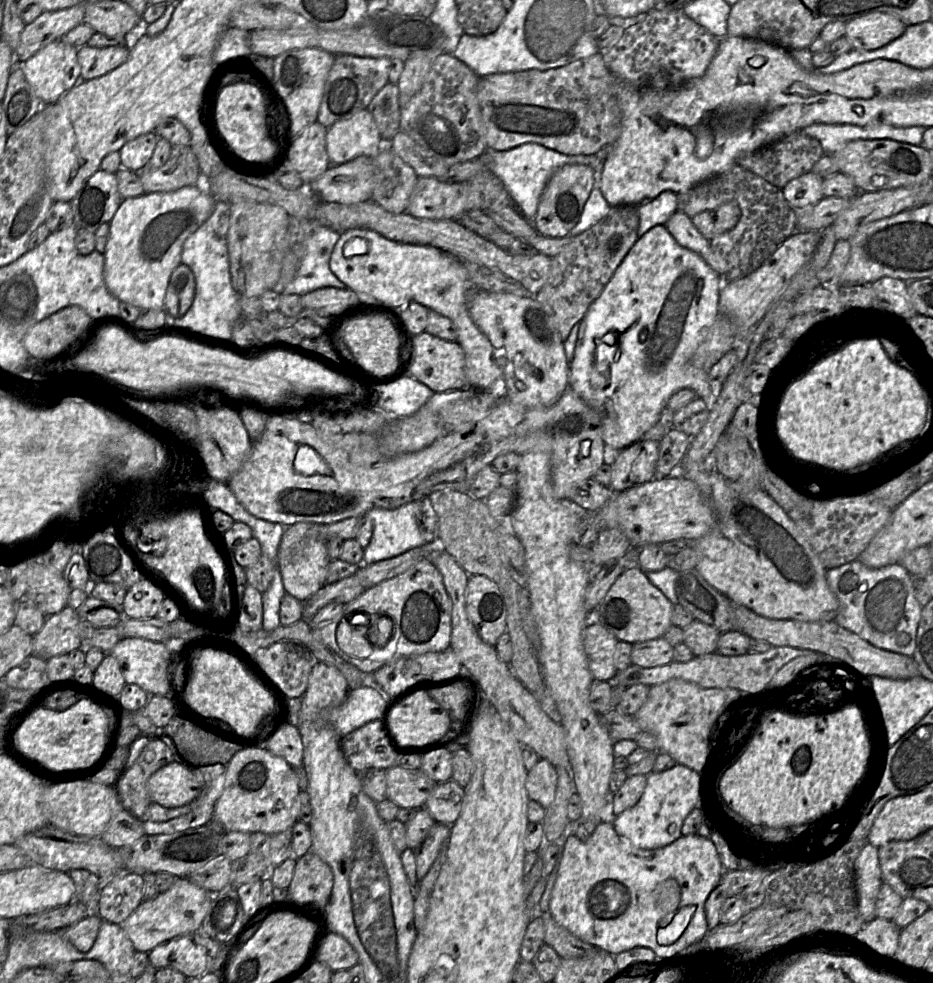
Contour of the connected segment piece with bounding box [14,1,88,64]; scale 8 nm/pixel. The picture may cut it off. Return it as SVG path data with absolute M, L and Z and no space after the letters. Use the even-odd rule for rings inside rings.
M87 2L68 9L43 11L32 23L25 25L14 53L16 62L24 63L43 47L61 40L71 29L84 23Z

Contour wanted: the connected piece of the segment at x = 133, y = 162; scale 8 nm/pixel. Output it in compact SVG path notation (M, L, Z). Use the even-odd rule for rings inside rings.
M154 132L142 134L127 142L120 150L121 167L133 172L141 172L146 169L154 149L158 136Z

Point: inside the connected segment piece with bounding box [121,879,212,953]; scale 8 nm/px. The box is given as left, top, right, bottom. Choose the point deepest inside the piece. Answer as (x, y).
(179, 911)

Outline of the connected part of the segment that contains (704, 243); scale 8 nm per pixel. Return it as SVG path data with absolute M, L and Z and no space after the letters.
M676 210L665 223L665 227L680 246L701 256L725 281L726 263L714 253L709 240L694 226L691 217Z

